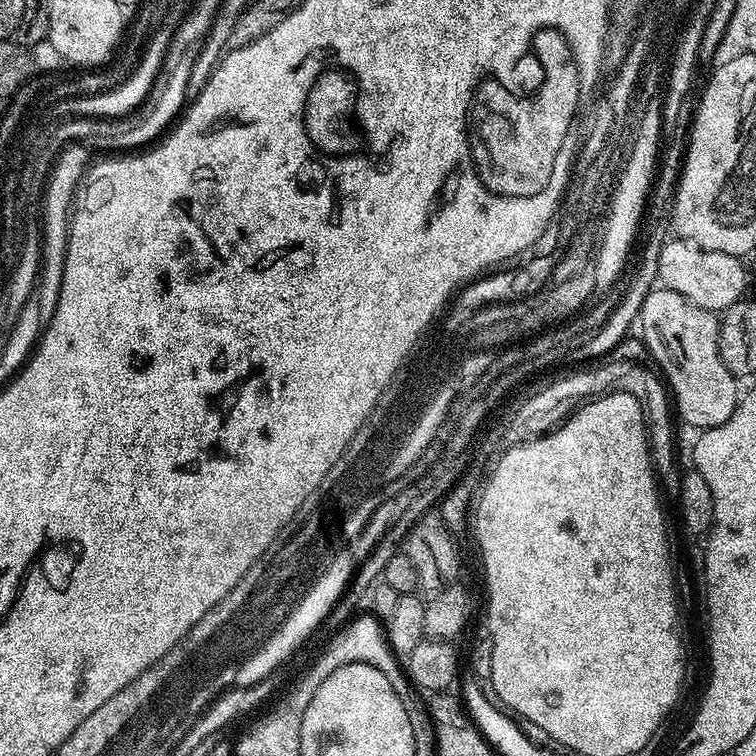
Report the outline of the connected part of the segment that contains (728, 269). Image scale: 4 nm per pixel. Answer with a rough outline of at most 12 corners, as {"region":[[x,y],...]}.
{"region":[[668,238],[657,281],[723,314],[745,295],[738,256]]}

